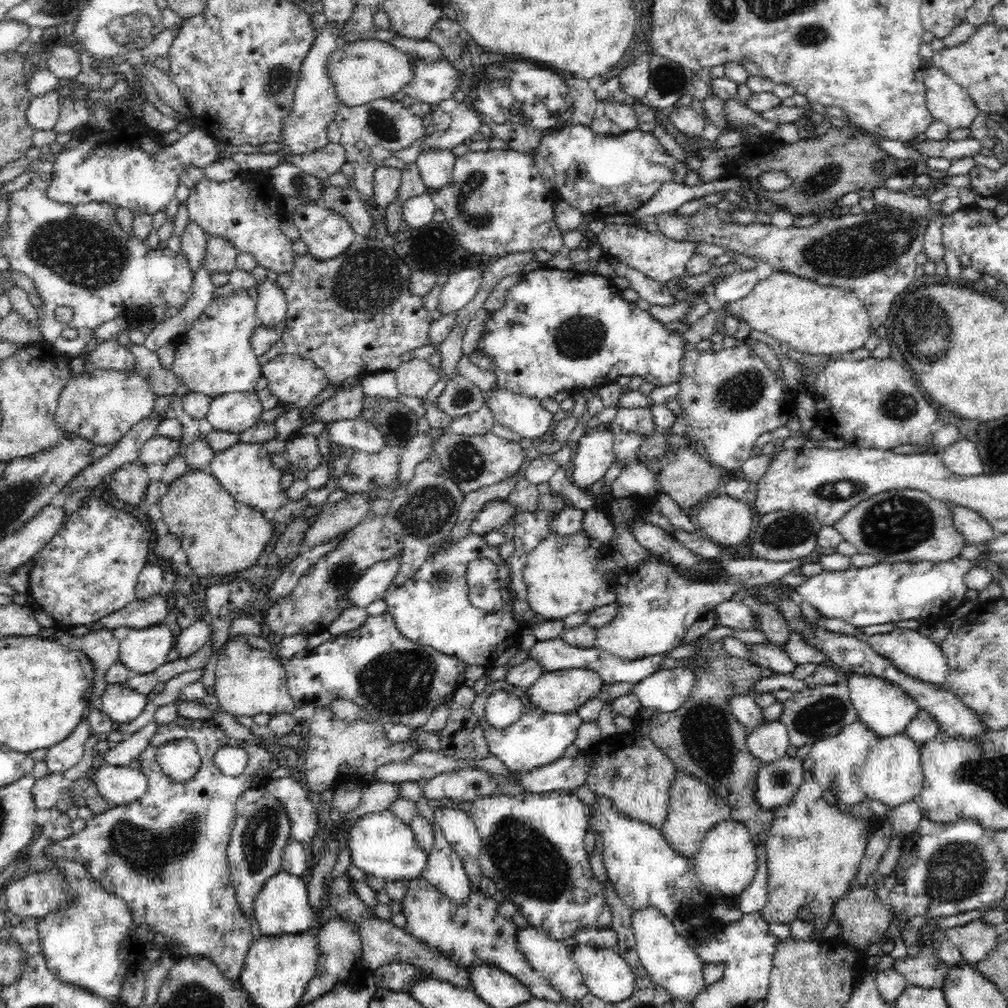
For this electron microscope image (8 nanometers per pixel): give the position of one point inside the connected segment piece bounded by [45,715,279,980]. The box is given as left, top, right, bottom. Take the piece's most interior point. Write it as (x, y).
(165, 855)

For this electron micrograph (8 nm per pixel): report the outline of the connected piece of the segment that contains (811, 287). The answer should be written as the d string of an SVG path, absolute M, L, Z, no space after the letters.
M786 270L772 272L766 280L759 281L744 298L725 303L716 311L710 310L691 323L689 329L680 334L686 344L696 344L713 335L716 320L721 314L737 317L747 322L752 332L806 354L846 355L862 348L871 334L869 312L856 294L832 286L821 286L793 276Z

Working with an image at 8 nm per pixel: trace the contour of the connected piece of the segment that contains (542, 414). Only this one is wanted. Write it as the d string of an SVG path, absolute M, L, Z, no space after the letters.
M494 385L486 392L484 405L492 411L496 424L518 432L528 444L551 432L554 414L544 409L539 400Z

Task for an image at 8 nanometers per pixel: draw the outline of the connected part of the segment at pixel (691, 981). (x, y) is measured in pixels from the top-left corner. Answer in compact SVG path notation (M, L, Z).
M656 908L633 910L631 912L631 923L635 936L636 950L645 972L648 973L648 980L664 989L670 997L676 998L677 1006L692 1004L699 992L705 987L704 976L702 975L705 962L692 950L688 938L678 934L672 921L664 917L664 914L658 912Z

